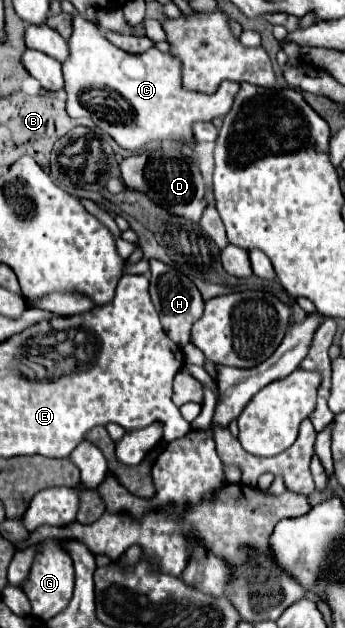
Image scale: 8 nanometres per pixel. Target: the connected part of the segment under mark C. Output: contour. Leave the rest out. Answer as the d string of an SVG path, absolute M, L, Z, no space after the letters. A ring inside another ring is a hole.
M83 16L73 18L73 34L69 38L69 58L63 62L63 78L67 92L67 114L71 118L91 118L101 130L105 130L121 148L139 150L151 140L175 140L179 144L193 142L193 122L197 120L213 120L217 116L225 116L233 106L233 98L239 92L237 82L225 80L217 94L199 94L189 92L181 86L181 62L171 54L159 52L157 48L149 48L143 54L129 54L113 46L105 40L99 28L85 20ZM119 98L125 102L125 110L119 110Z

